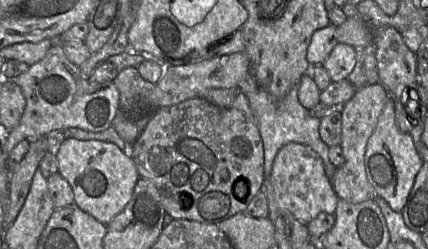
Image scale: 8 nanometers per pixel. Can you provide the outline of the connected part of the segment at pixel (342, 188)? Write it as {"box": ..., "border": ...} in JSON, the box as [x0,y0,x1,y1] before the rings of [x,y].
{"box":[331,83,389,204],"border":[[[381,83],[370,84],[357,88],[354,96],[342,106],[340,147],[345,162],[340,168],[336,168],[331,180],[332,188],[341,200],[358,204],[372,201],[377,196],[367,180],[364,159],[367,142],[389,96],[387,89]]]}

